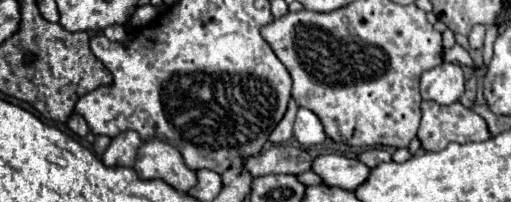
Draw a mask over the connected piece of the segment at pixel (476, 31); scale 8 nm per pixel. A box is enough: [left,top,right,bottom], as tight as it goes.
[468,26,486,48]

